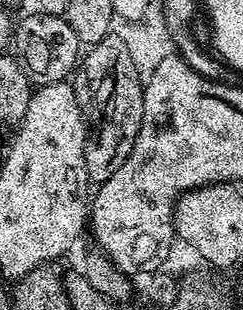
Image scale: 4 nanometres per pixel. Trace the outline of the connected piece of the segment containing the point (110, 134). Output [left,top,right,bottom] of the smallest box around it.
[71,33,144,185]

